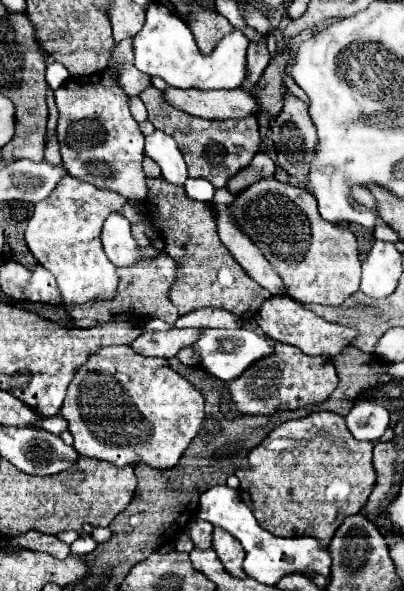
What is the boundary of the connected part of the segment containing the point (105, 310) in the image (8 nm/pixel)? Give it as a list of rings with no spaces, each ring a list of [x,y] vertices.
[[[160,253],[158,257],[148,259],[140,267],[118,269],[116,273],[120,277],[120,287],[118,287],[118,295],[116,295],[116,299],[112,299],[112,303],[104,303],[104,307],[82,307],[76,311],[70,311],[70,315],[76,323],[76,327],[84,327],[84,329],[106,323],[106,321],[116,321],[116,319],[132,321],[132,323],[140,325],[140,321],[146,321],[152,317],[158,317],[158,319],[174,325],[174,321],[180,317],[180,313],[172,305],[168,293],[176,281],[176,271],[178,271],[178,263],[168,253]]]

